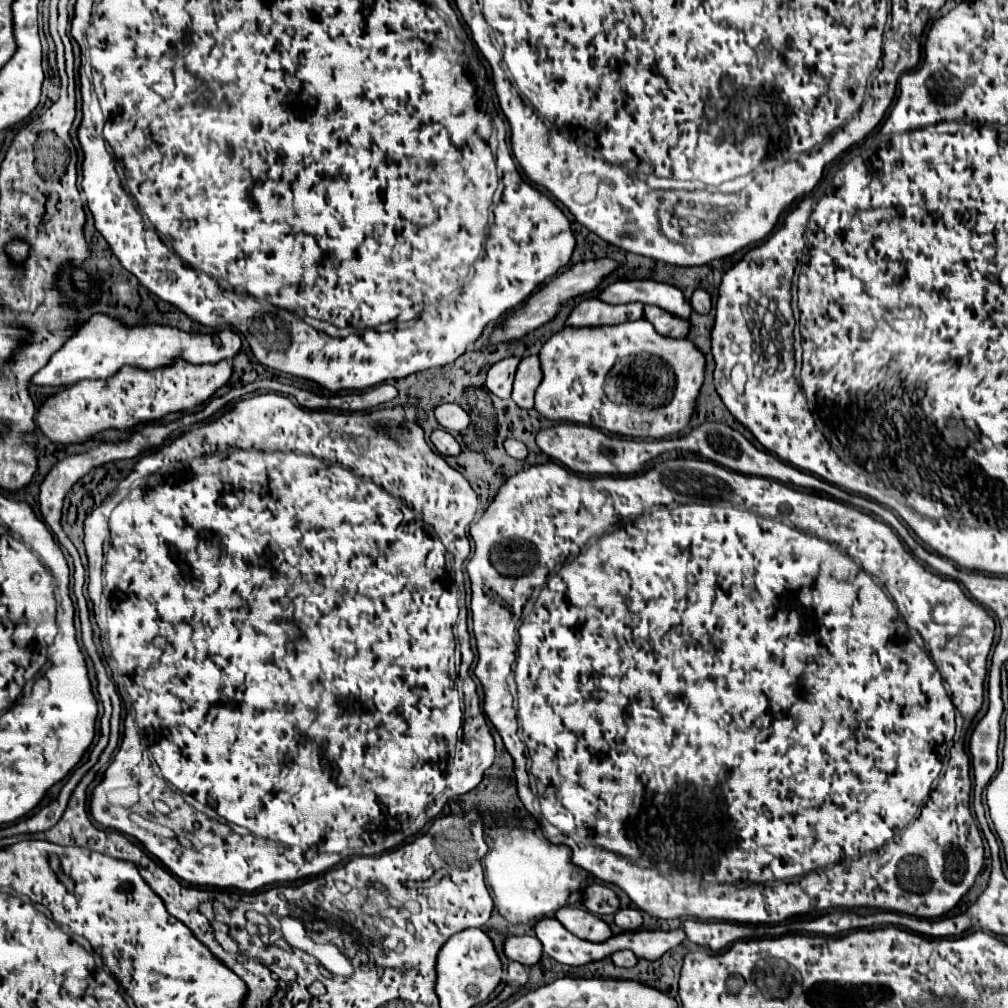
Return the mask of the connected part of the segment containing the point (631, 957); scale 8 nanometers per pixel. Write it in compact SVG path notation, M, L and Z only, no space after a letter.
M615 951L611 955L611 961L617 965L617 967L633 967L637 963L637 957L635 953L631 951Z

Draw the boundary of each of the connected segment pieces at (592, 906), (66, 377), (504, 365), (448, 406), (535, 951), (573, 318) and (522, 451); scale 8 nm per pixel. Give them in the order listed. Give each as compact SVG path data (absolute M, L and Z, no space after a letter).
M595 883L583 891L583 905L593 915L613 915L619 909L619 899L607 885Z
M97 313L87 323L83 323L71 339L65 341L65 345L49 359L49 363L33 375L31 383L41 387L67 387L83 379L107 379L115 375L123 365L139 369L159 369L173 365L177 359L195 365L219 363L223 359L233 359L239 351L241 337L231 329L223 329L211 335L191 335L161 325L139 325L127 329L117 319Z
M507 357L501 359L499 363L495 363L489 373L487 373L487 387L493 395L501 397L501 399L509 399L511 391L513 391L513 377L517 371L519 359L517 357Z
M443 403L435 407L435 419L443 429L449 429L449 431L463 431L471 423L469 415L455 403Z
M507 937L503 943L503 953L507 959L517 961L525 967L531 967L539 963L543 951L537 937Z
M589 297L573 307L565 325L567 327L603 327L603 325L619 325L625 321L637 321L641 317L643 317L641 303L609 305L609 303L601 303L597 297Z
M507 439L507 441L505 441L505 449L507 449L507 453L509 453L511 457L515 457L515 459L525 459L525 457L527 457L527 447L525 447L525 443L521 443L521 441L517 441L517 439Z

